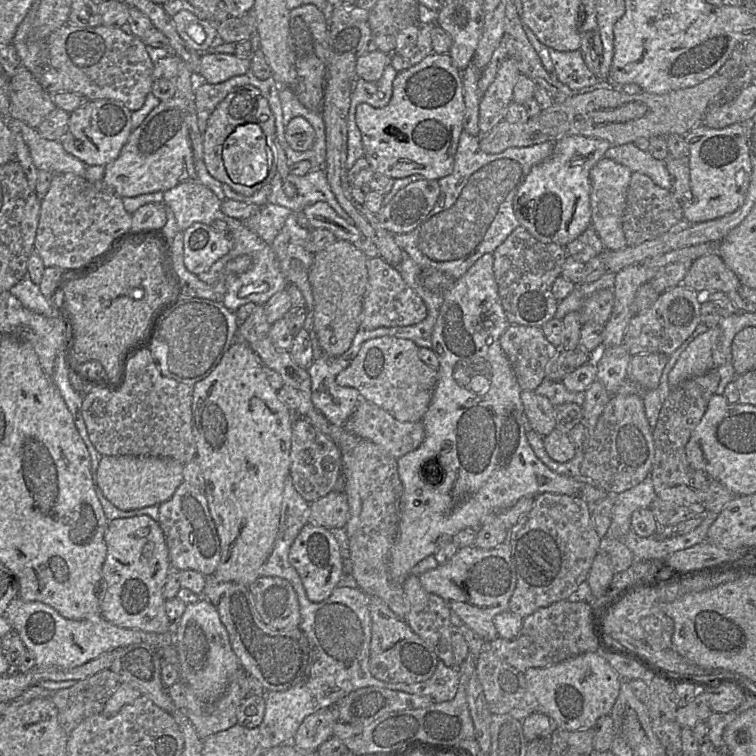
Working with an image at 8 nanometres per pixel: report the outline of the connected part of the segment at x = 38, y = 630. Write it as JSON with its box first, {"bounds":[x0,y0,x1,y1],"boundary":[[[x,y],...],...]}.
{"bounds":[5,596,145,668],"boundary":[[[19,596],[6,608],[5,618],[10,623],[27,651],[35,659],[35,667],[57,666],[74,668],[93,660],[107,651],[144,642],[145,632],[116,626],[101,617],[85,620],[64,618],[51,606],[38,601],[24,601]]]}

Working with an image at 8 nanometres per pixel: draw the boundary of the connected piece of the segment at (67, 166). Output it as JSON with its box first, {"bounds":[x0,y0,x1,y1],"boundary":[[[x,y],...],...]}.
{"bounds":[7,119,87,177],"boundary":[[[9,119],[7,123],[14,135],[21,135],[28,146],[32,161],[38,169],[48,170],[52,173],[73,173],[84,177],[87,165],[65,151],[60,141],[43,138],[36,128],[19,120]]]}

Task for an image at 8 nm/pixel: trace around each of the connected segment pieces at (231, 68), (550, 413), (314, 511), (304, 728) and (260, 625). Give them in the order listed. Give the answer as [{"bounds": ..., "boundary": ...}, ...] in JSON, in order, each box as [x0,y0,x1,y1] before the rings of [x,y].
[{"bounds":[196,52,250,84],"boundary":[[[206,52],[202,53],[200,71],[196,75],[202,82],[217,84],[249,72],[250,65],[250,59],[234,54]]]},{"bounds":[521,390,555,437],"boundary":[[[522,390],[521,400],[533,431],[544,437],[555,429],[555,406],[547,397],[535,391]]]},{"bounds":[310,491,349,530],"boundary":[[[331,491],[324,497],[310,503],[311,525],[329,530],[344,528],[349,517],[349,504],[345,492]]]},{"bounds":[292,706,338,751],"boundary":[[[329,706],[309,715],[299,726],[292,744],[299,749],[316,751],[333,736],[333,728],[338,718],[336,706]]]},{"bounds":[201,575,313,691],"boundary":[[[209,575],[206,576],[201,596],[216,607],[242,668],[256,678],[267,691],[288,690],[309,675],[313,664],[313,645],[307,636],[299,627],[276,630],[266,625],[247,586],[235,582],[220,582],[213,575]]]}]

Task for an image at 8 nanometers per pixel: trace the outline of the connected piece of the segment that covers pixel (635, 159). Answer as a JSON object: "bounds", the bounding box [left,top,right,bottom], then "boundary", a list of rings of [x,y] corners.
{"bounds":[604,143,671,188],"boundary":[[[634,143],[611,145],[604,157],[627,166],[632,172],[640,172],[661,188],[671,188],[669,172],[664,160],[654,158],[647,150],[640,150]]]}

